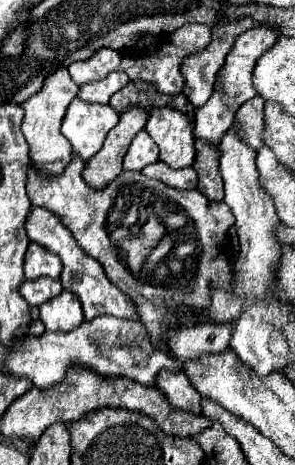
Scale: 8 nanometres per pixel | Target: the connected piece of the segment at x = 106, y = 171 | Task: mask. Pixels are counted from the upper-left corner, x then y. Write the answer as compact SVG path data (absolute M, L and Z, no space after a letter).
M132 107L130 111L120 115L120 123L110 131L102 151L90 159L82 171L82 179L86 185L94 189L104 189L110 181L114 181L122 171L122 159L130 147L130 141L138 131L146 125L146 111L142 107Z

